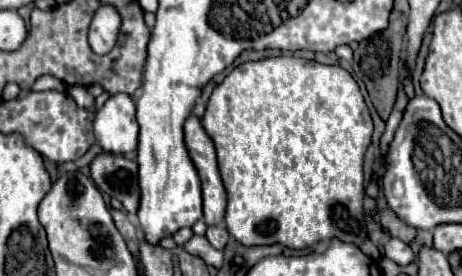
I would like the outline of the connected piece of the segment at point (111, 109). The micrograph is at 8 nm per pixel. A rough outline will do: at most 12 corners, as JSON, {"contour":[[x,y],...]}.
{"contour":[[117,93],[95,113],[107,153],[135,151],[135,101]]}

